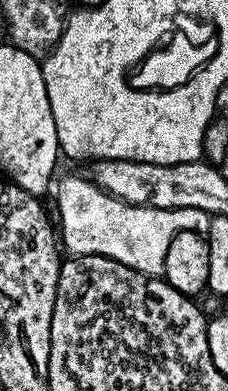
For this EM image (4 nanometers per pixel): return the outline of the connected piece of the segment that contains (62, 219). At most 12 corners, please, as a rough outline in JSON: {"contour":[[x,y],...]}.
{"contour":[[86,176],[58,186],[65,253],[161,275],[196,208],[133,206]]}

